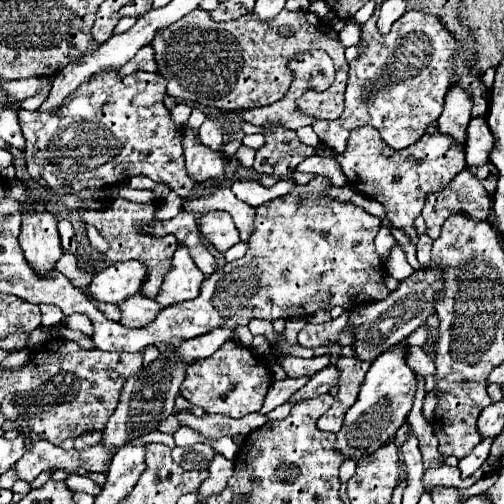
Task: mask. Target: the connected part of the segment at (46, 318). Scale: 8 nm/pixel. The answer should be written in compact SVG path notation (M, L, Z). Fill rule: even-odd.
M42 304L40 310L42 310L42 326L54 326L62 320L62 310L56 308L56 306Z

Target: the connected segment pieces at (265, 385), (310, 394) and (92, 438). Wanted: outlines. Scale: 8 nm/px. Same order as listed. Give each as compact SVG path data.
M228 340L210 358L198 360L186 368L186 380L182 382L180 394L188 402L204 408L206 414L244 418L246 414L258 412L262 408L270 384L272 384L272 374L266 362L256 354L252 354L250 348L242 348L234 340Z
M326 366L324 370L316 372L316 374L308 380L308 384L306 384L304 388L300 388L298 392L294 392L294 394L292 394L290 404L294 406L294 404L302 402L304 398L308 400L308 398L314 398L314 396L326 394L326 392L328 392L328 388L336 384L336 378L338 378L338 370L336 370L336 366Z
M88 431L78 436L74 441L74 448L76 450L82 450L86 446L93 446L99 443L102 439L102 433L100 431Z

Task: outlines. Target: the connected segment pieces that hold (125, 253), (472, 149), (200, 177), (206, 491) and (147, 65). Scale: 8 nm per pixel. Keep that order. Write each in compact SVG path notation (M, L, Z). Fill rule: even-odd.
M114 200L108 206L104 206L102 210L78 210L80 220L84 224L92 224L94 228L98 228L98 232L110 242L110 250L103 256L104 259L113 263L121 262L121 260L140 260L150 268L150 280L146 280L146 288L142 288L142 296L154 298L164 282L164 276L172 264L172 256L174 250L178 246L178 240L174 240L174 236L164 236L164 238L154 238L154 236L142 236L134 224L136 222L154 222L154 212L156 212L156 204L148 202L148 204L136 204L136 202L128 202L128 200Z
M486 116L472 118L468 124L468 142L464 148L468 166L486 164L492 146L494 146L494 138L492 138L492 132L488 128Z
M184 128L182 144L184 144L188 176L196 184L214 180L214 178L218 178L218 174L222 174L228 168L228 160L224 160L220 152L210 152L210 148L196 142L190 128Z
M216 454L216 458L212 460L212 464L208 468L210 476L198 490L200 492L198 500L206 500L206 496L212 496L214 492L220 492L226 486L228 478L232 476L232 468L234 468L234 464L230 460L226 460L222 454Z
M144 46L138 50L138 54L120 68L122 76L136 72L136 70L148 70L148 72L156 72L156 62L154 62L154 50L152 46Z

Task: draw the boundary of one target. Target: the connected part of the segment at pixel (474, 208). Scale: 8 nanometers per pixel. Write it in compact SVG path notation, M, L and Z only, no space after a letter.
M462 170L448 186L442 188L442 192L426 194L426 204L422 210L428 228L426 234L436 240L444 220L452 216L452 212L464 214L476 222L484 222L490 216L490 206L492 200L484 192L482 184L468 170Z

